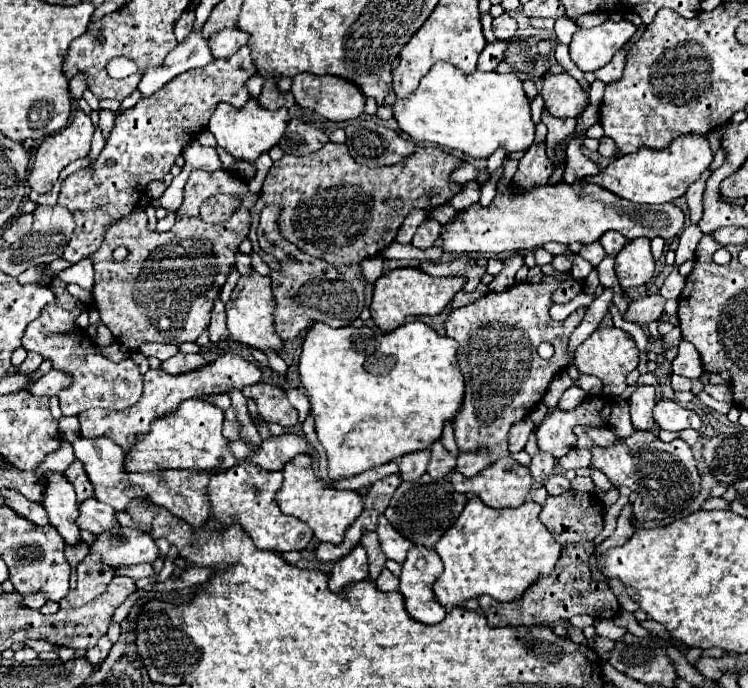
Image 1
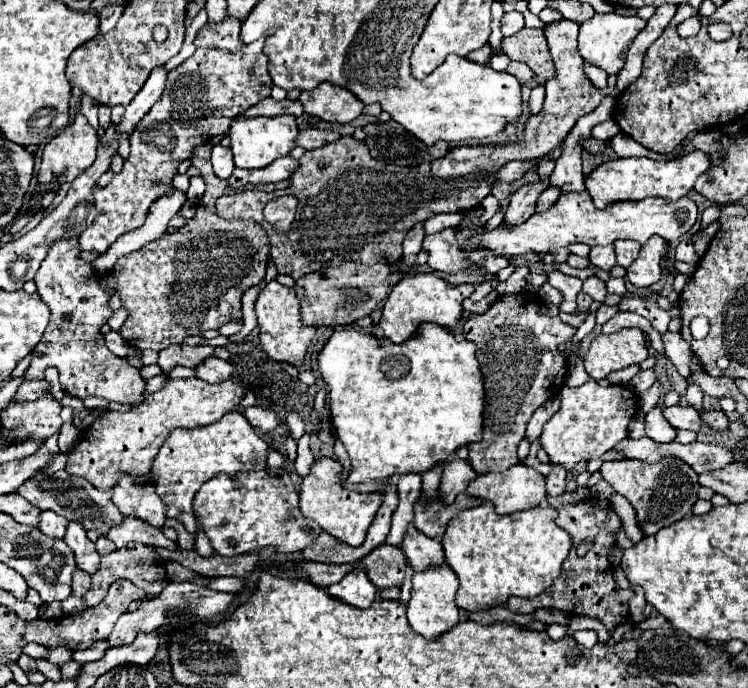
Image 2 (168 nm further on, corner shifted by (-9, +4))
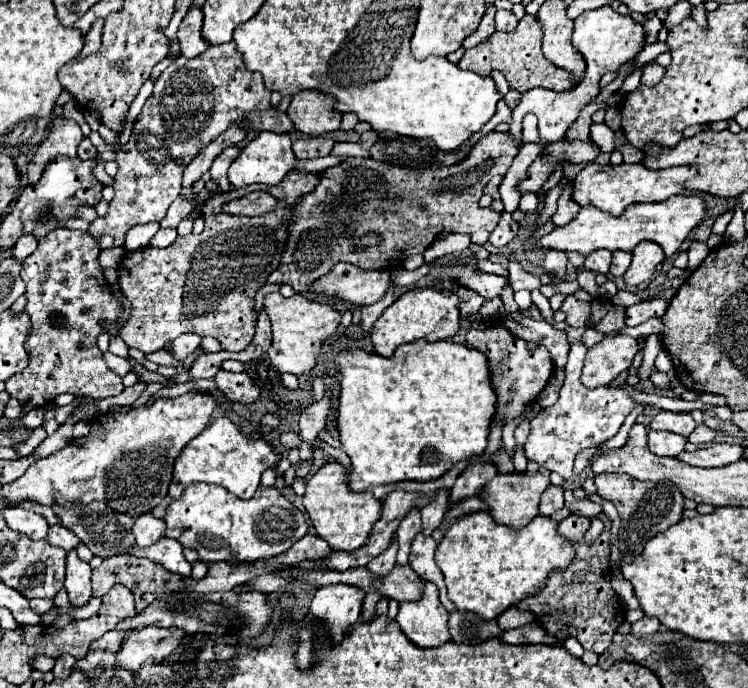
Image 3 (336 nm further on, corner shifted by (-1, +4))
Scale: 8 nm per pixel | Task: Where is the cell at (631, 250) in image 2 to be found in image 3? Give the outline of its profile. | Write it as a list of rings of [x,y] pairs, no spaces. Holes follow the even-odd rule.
[[[614,251],[612,253],[612,265],[610,265],[610,275],[624,275],[632,261],[632,255],[628,251]]]

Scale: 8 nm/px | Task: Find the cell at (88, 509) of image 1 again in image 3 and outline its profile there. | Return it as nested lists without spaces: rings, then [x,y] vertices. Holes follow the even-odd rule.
[[[162,537],[156,543],[152,543],[150,547],[144,547],[144,549],[138,547],[138,545],[132,545],[128,551],[130,551],[130,555],[146,557],[154,563],[160,563],[162,567],[166,567],[168,571],[172,571],[176,575],[190,575],[192,565],[184,559],[182,545],[176,543],[170,537]]]

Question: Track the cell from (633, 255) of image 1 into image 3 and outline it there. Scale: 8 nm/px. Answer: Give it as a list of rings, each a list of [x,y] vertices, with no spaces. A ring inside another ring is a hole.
[[[642,241],[632,251],[632,263],[628,271],[624,273],[624,283],[628,287],[638,287],[642,283],[648,283],[652,279],[652,273],[660,261],[664,261],[664,251],[658,247],[658,243]]]

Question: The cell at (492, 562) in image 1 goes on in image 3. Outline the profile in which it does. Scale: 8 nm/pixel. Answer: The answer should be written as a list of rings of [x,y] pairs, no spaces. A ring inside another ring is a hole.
[[[486,511],[456,519],[436,549],[436,565],[444,573],[448,597],[458,611],[496,619],[518,601],[536,595],[552,569],[566,569],[574,559],[572,543],[556,533],[552,517],[534,517],[526,527],[514,529],[496,523]]]

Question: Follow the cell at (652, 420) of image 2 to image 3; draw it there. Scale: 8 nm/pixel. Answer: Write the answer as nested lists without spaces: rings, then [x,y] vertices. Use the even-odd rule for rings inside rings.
[[[648,431],[648,449],[654,455],[662,455],[662,457],[676,457],[678,453],[684,451],[686,445],[686,437],[682,435],[674,435],[670,431]]]

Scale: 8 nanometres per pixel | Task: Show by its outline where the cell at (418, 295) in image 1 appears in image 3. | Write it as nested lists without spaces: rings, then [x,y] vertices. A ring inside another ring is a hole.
[[[422,287],[422,289],[410,289],[406,293],[402,293],[388,309],[384,309],[384,313],[378,317],[378,321],[374,323],[372,331],[370,331],[370,339],[374,343],[374,351],[378,355],[390,357],[394,353],[394,347],[402,345],[402,343],[410,343],[416,339],[426,339],[430,343],[440,341],[440,339],[450,339],[456,335],[458,331],[458,323],[460,323],[460,297],[452,291],[442,291],[442,289],[430,289],[430,287]]]

